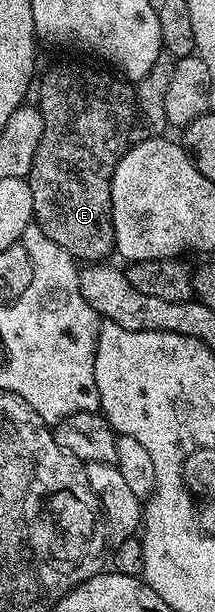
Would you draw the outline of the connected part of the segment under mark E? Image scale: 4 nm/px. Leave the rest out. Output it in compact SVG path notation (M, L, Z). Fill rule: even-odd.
M59 65L49 70L39 85L37 108L43 114L43 130L37 155L33 155L33 167L26 175L29 191L33 191L33 221L57 247L65 247L79 263L106 262L110 258L107 256L117 249L111 222L111 176L132 140L131 124L137 121L137 93L126 80L116 77L95 69Z

